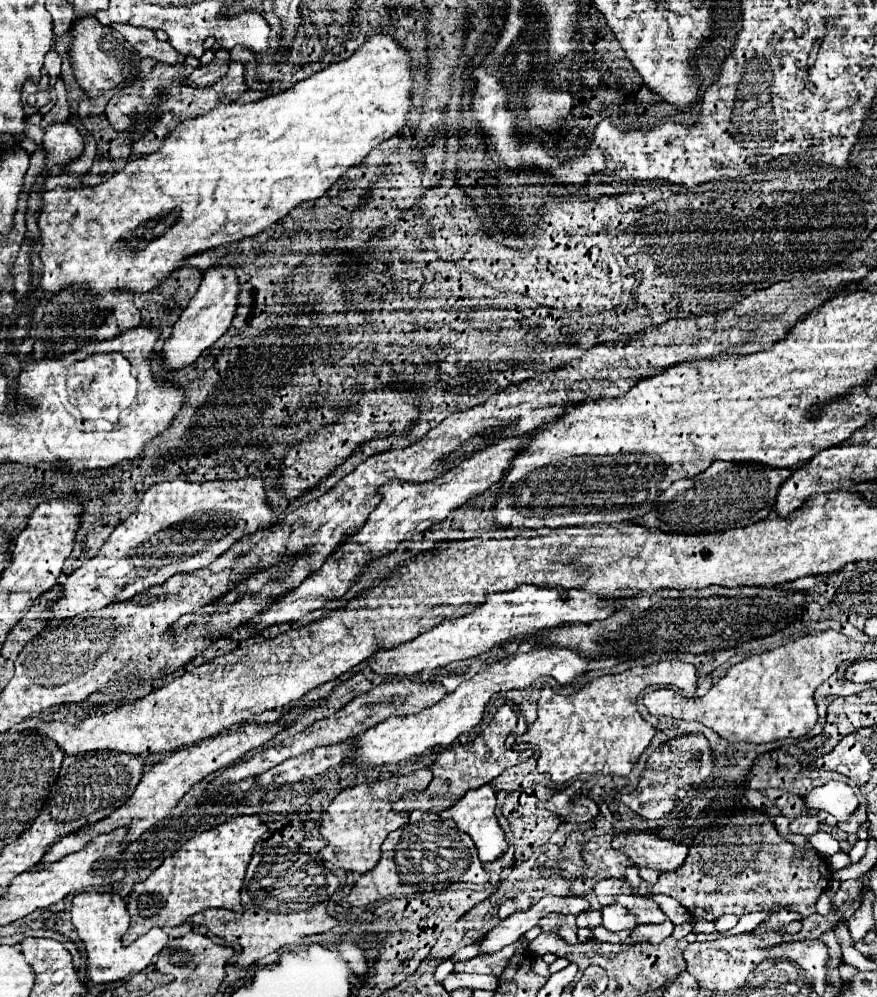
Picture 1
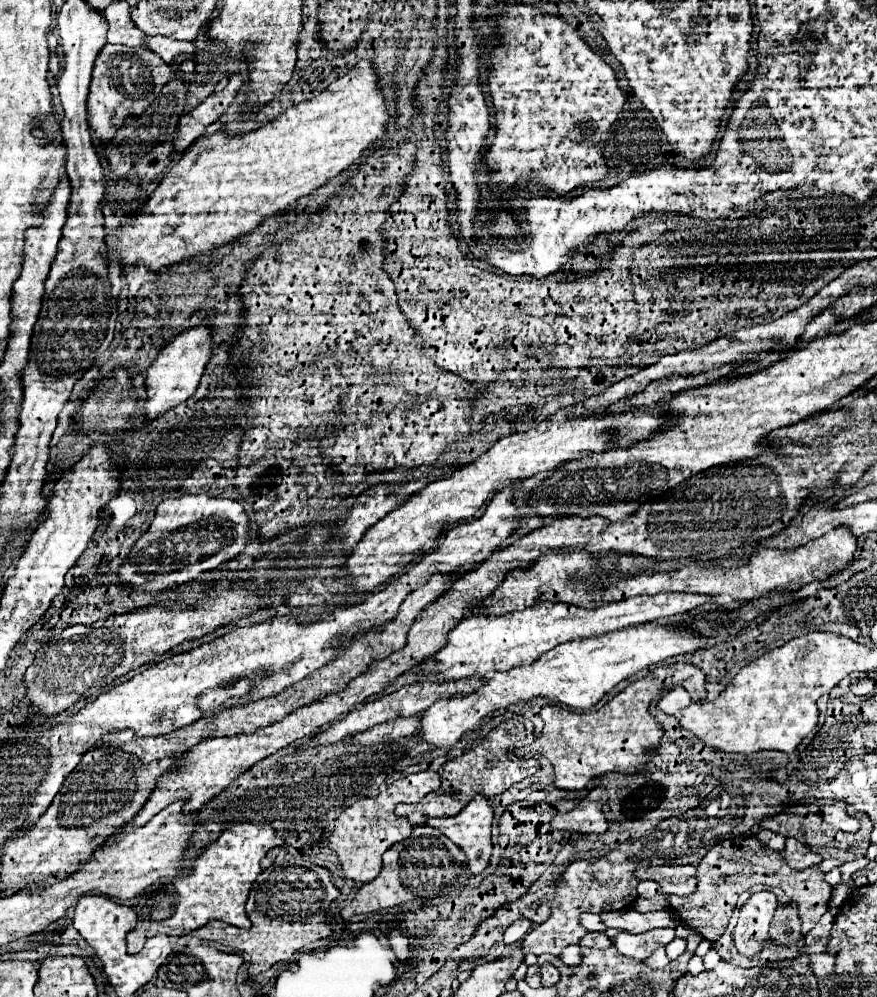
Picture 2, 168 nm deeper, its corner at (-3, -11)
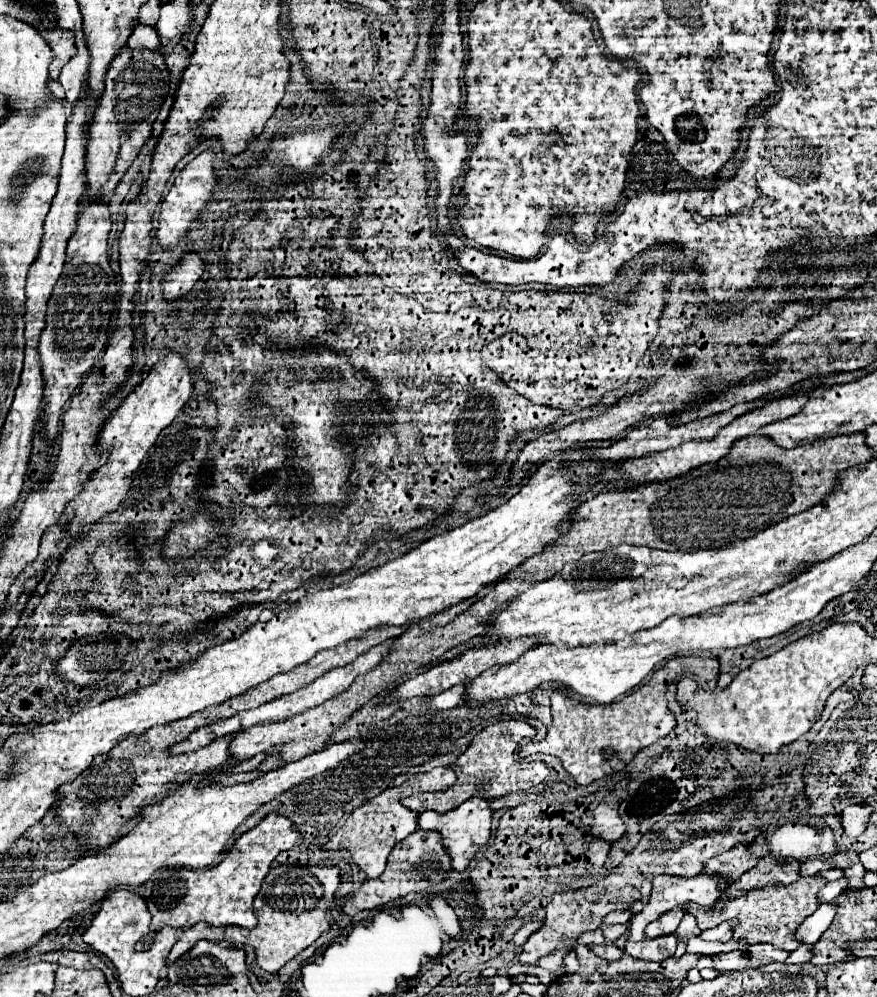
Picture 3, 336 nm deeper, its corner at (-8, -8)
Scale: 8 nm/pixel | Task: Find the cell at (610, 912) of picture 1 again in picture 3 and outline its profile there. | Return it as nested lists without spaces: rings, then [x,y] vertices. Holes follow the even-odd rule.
[[[664,935],[664,937],[654,937],[654,939],[644,939],[640,943],[626,941],[626,953],[632,955],[634,959],[646,959],[646,961],[664,961],[674,955],[676,951],[676,935]]]

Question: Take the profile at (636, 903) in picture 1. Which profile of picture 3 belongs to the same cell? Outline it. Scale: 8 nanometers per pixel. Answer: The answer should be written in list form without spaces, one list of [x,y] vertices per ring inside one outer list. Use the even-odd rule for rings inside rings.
[[[676,907],[674,911],[666,911],[662,913],[662,917],[658,917],[656,921],[648,923],[646,927],[646,937],[660,937],[660,935],[668,935],[668,933],[674,933],[678,923],[682,921],[684,917],[684,909],[682,907]]]

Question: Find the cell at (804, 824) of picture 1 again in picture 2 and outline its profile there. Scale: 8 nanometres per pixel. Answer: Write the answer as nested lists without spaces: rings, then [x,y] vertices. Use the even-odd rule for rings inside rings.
[[[787,838],[785,842],[785,850],[781,852],[781,856],[785,858],[785,862],[795,868],[795,870],[805,870],[811,868],[815,864],[819,864],[823,858],[819,854],[815,854],[811,848],[803,846],[801,842],[797,842],[795,838]]]

